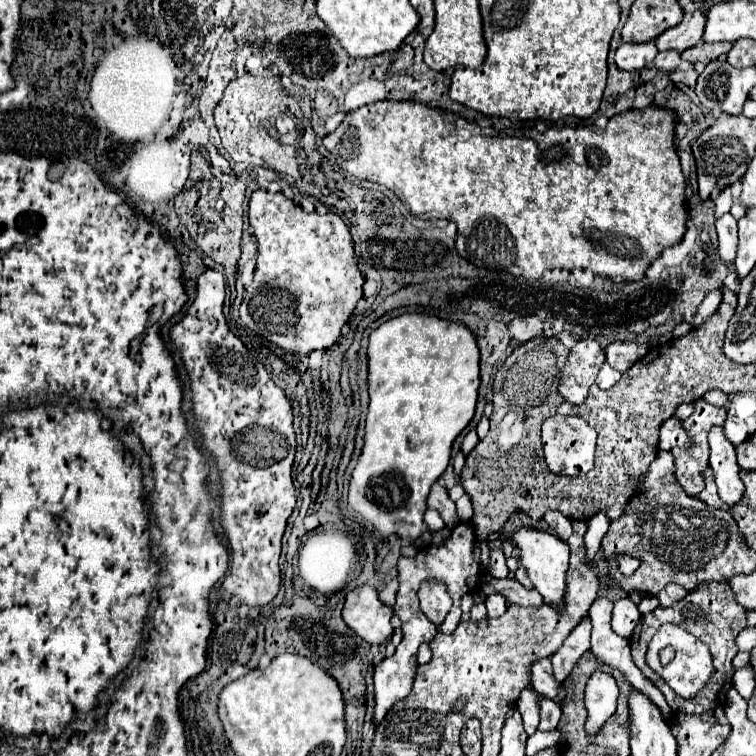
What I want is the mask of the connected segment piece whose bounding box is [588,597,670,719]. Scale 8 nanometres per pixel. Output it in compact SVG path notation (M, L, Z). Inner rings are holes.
M596 599L594 603L592 603L592 607L590 607L590 613L588 613L590 617L592 617L592 649L590 651L594 651L594 657L600 661L600 663L604 663L604 665L608 665L608 667L612 667L612 669L618 669L620 673L624 673L626 675L626 679L632 683L632 687L638 687L638 691L642 691L644 695L650 695L650 699L654 699L654 703L658 703L658 709L662 711L662 715L664 715L664 719L668 719L668 715L670 715L670 707L668 707L668 703L666 703L666 699L664 699L664 695L658 691L658 689L654 689L648 681L646 681L646 677L642 675L642 671L632 663L632 655L630 655L630 645L628 645L628 639L626 637L620 637L618 633L614 633L612 631L612 627L610 627L610 617L612 617L612 601L610 599Z

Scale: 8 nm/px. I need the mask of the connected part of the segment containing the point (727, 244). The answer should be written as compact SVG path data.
M726 213L722 215L720 219L716 219L716 231L718 231L718 249L720 249L720 257L732 265L734 263L734 255L736 255L736 241L738 241L738 235L736 235L736 219Z

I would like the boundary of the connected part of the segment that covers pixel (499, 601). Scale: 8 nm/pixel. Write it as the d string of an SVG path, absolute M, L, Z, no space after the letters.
M500 593L487 596L486 609L488 617L500 617L507 609L506 598Z

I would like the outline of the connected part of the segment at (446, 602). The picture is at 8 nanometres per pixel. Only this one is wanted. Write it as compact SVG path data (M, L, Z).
M426 581L420 591L421 611L435 623L435 614L443 614L449 612L452 604L452 599L446 589L442 587L442 583L434 583L434 581Z

